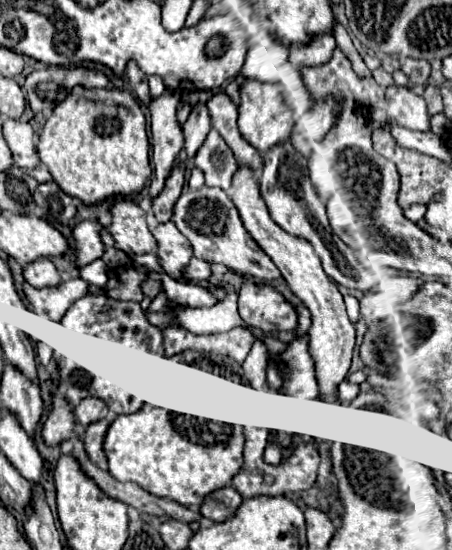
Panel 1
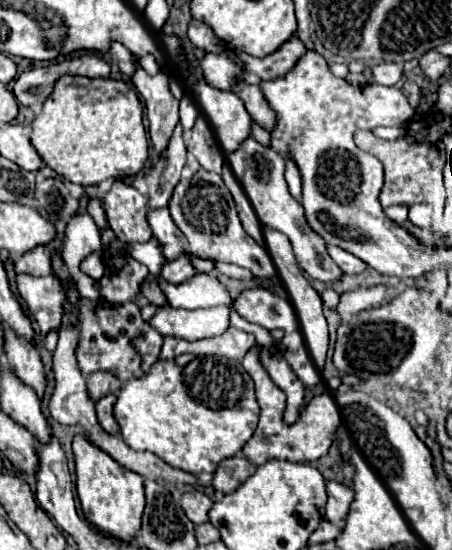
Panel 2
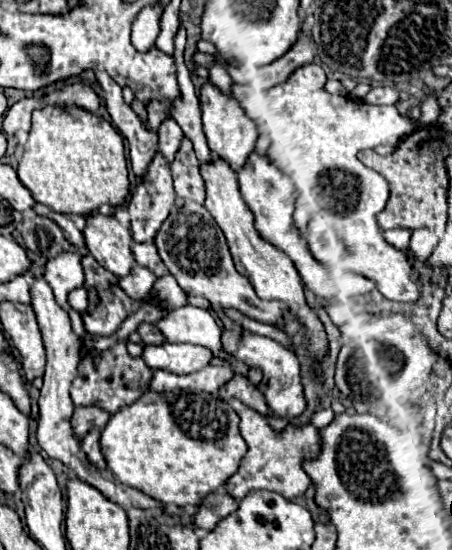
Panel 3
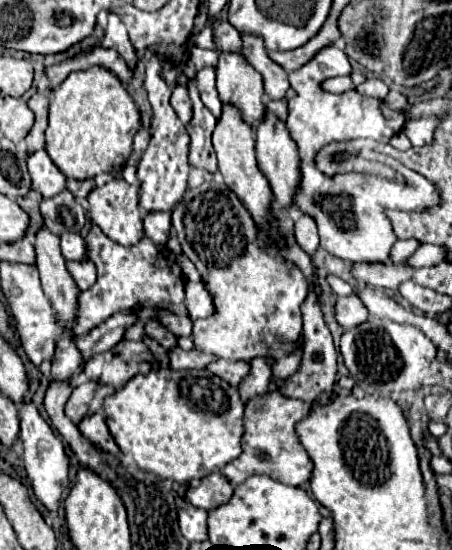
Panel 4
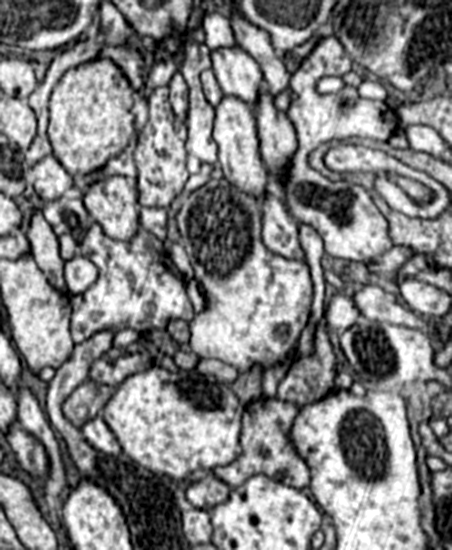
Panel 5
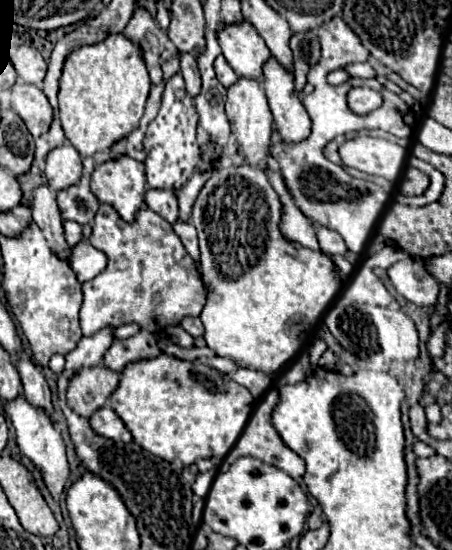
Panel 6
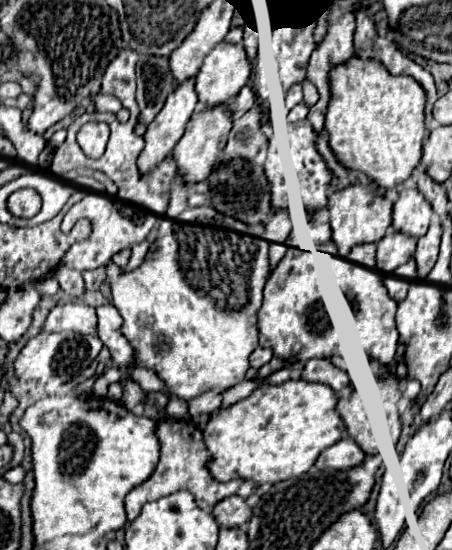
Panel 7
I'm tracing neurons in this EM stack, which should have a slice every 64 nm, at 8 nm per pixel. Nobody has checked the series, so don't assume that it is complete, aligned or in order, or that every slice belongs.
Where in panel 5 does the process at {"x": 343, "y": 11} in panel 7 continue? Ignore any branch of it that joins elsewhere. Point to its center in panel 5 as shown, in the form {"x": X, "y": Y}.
{"x": 128, "y": 60}

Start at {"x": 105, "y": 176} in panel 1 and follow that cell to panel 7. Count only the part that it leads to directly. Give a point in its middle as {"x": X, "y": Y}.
{"x": 377, "y": 119}

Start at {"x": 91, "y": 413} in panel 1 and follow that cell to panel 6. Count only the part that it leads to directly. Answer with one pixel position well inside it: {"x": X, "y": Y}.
{"x": 87, "y": 392}

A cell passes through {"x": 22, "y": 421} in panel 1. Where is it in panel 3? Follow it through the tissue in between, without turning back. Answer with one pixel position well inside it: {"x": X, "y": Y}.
{"x": 3, "y": 372}

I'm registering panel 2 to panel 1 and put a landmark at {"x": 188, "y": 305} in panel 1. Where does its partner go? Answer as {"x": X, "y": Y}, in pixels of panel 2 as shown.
{"x": 180, "y": 306}

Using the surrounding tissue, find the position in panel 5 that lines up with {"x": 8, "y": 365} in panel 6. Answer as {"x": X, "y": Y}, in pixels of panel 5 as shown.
{"x": 1, "y": 381}

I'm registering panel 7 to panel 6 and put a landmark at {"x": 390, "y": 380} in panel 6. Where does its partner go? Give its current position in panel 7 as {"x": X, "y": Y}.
{"x": 39, "y": 408}

